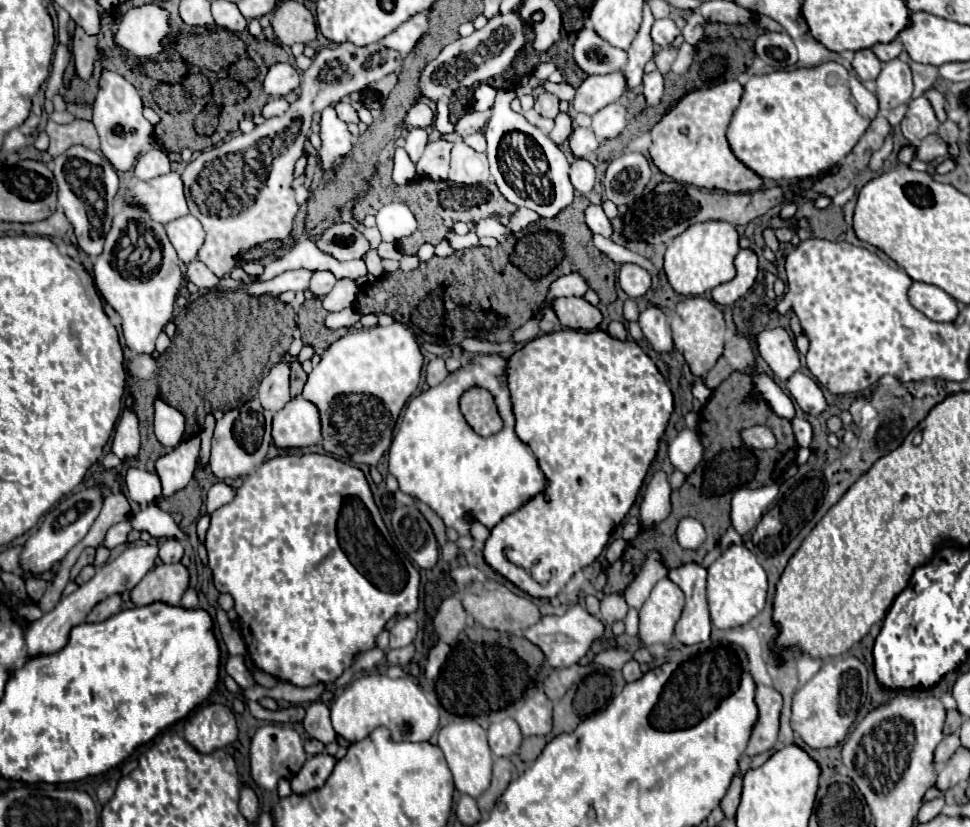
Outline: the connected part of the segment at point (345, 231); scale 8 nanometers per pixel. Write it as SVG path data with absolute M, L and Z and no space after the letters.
M336 222L328 226L314 244L324 254L336 258L336 260L358 260L364 258L370 250L370 244L366 236L350 222Z

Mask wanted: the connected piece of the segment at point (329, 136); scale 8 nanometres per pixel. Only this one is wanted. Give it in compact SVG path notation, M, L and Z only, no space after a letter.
M328 106L322 112L322 120L320 120L320 140L322 140L322 146L318 148L318 168L322 170L324 180L330 182L330 180L336 178L336 170L346 162L350 150L354 148L354 136L348 132L348 126L336 116L336 112L334 112L332 106Z

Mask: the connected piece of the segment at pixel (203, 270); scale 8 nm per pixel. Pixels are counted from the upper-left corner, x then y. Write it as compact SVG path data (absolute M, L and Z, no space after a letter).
M192 260L192 262L188 264L186 278L188 278L192 284L196 284L198 288L202 288L202 290L210 290L210 288L228 288L228 290L235 291L240 285L248 287L252 284L252 282L236 281L230 278L230 276L216 278L200 260Z

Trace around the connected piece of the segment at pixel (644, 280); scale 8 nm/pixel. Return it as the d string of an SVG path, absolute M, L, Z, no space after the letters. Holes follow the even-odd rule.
M622 264L618 272L618 282L630 298L642 298L652 286L652 276L638 264ZM620 274L622 274L622 282L620 282Z

